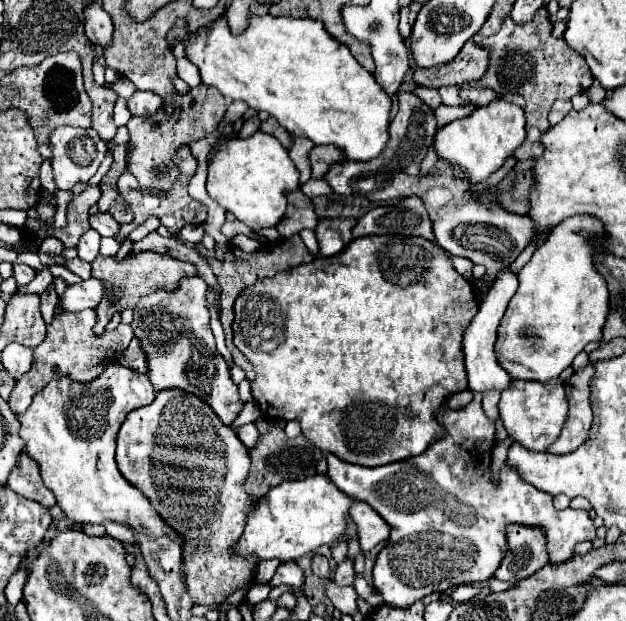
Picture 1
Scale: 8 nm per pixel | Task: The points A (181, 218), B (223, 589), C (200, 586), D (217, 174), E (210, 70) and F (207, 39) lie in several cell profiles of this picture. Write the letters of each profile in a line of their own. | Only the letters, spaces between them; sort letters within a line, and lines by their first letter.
A
B C
D
E F

